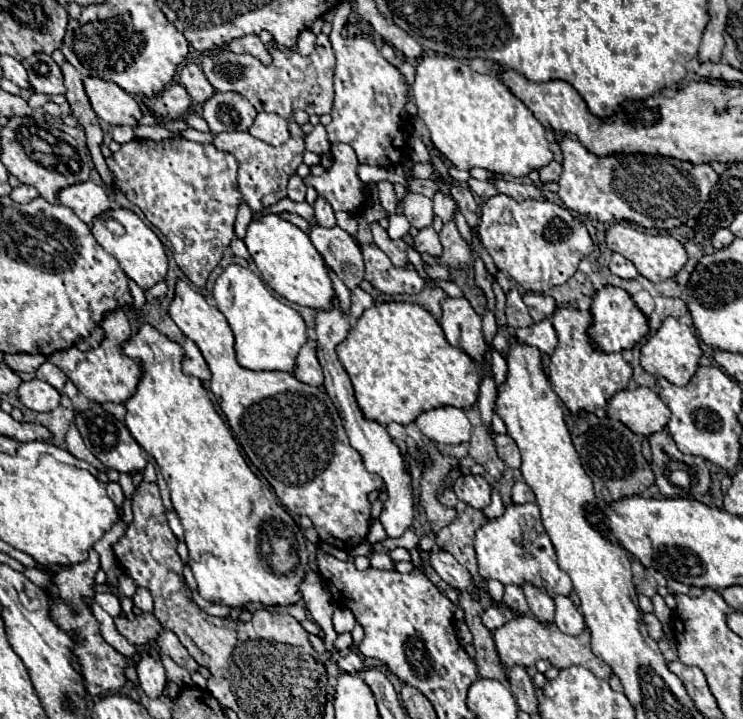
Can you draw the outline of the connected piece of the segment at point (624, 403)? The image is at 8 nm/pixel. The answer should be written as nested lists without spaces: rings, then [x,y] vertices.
[[[648,387],[622,389],[608,399],[608,417],[622,421],[636,435],[652,435],[666,427],[670,409]]]

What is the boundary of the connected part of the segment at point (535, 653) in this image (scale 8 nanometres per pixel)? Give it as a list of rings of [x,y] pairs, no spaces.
[[[528,613],[528,615],[514,617],[514,619],[506,621],[502,627],[494,629],[492,639],[494,639],[494,647],[496,647],[496,653],[498,653],[500,665],[504,669],[510,669],[514,665],[532,667],[536,661],[548,659],[558,669],[566,669],[566,667],[572,667],[572,665],[582,665],[582,667],[590,669],[600,679],[608,679],[610,673],[612,673],[612,669],[592,653],[588,629],[584,633],[576,635],[576,637],[570,637],[570,635],[562,633],[560,629],[556,629],[556,625],[544,625]]]

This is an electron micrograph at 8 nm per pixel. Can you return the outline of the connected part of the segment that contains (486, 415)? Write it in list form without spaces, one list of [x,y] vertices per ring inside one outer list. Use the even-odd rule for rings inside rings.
[[[484,373],[482,387],[480,387],[478,407],[480,407],[484,423],[488,423],[488,425],[490,425],[490,419],[492,419],[492,407],[494,407],[494,403],[496,403],[496,385],[494,385],[494,379],[486,377],[486,373]]]

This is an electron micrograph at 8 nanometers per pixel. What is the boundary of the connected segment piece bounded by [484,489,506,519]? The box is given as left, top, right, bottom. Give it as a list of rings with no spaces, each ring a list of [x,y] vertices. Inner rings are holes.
[[[492,489],[492,503],[484,509],[484,515],[488,517],[488,519],[496,519],[496,517],[502,517],[504,515],[504,501],[502,501],[502,497],[500,497],[500,493],[496,491],[496,489]]]

